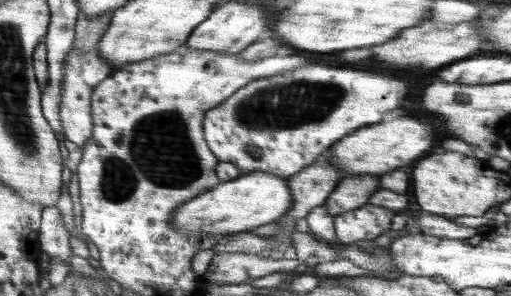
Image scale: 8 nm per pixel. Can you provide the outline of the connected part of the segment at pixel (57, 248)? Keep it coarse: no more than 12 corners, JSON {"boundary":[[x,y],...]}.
{"boundary":[[46,206],[43,251],[71,263],[72,234],[62,210]]}

